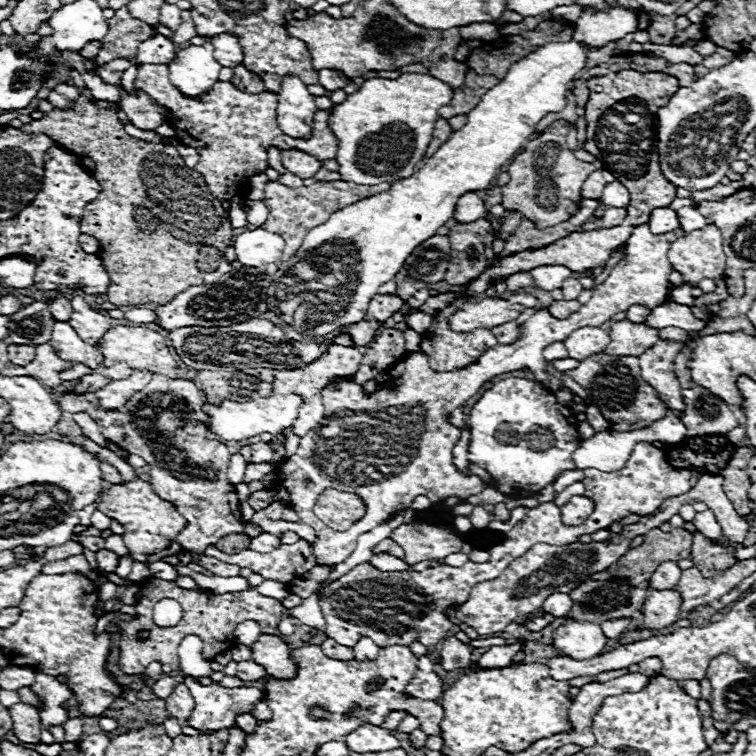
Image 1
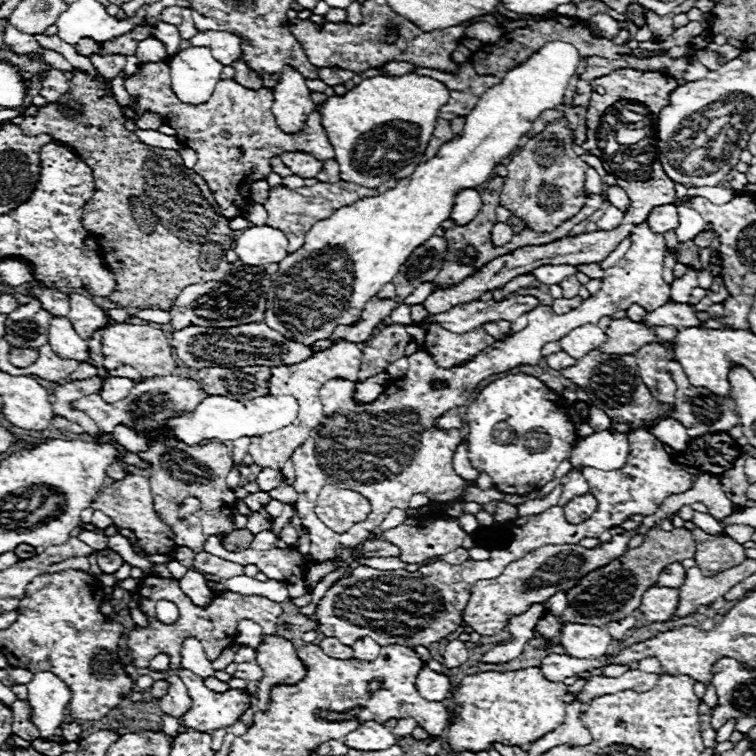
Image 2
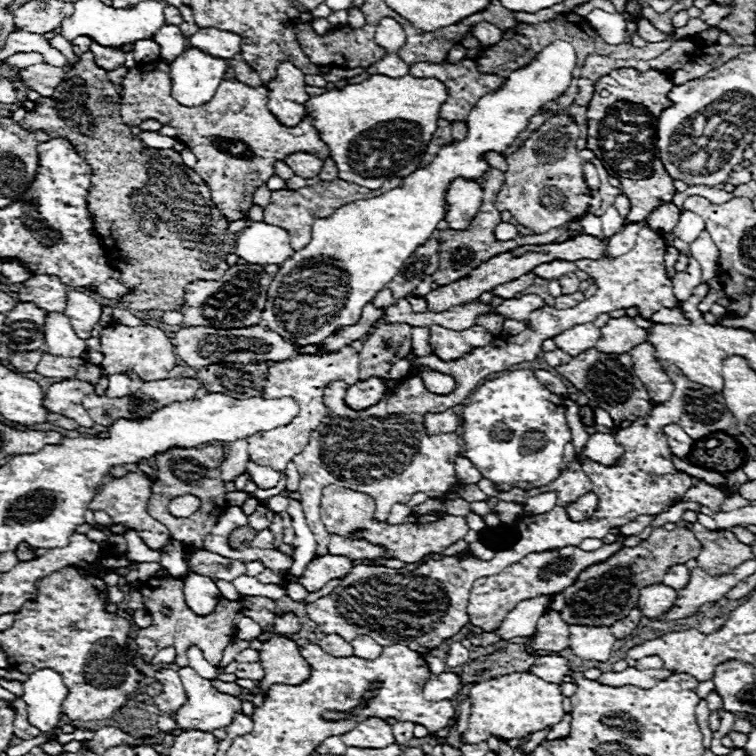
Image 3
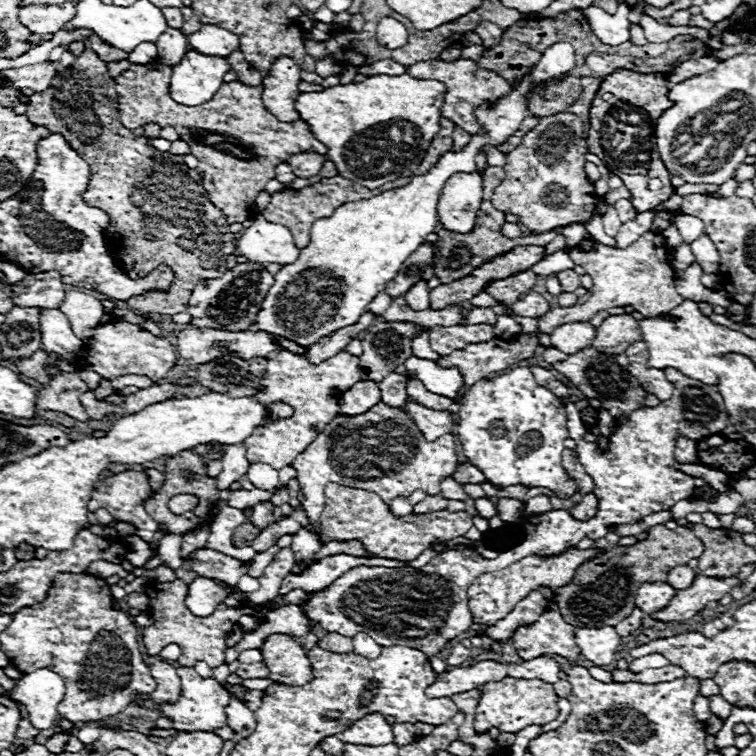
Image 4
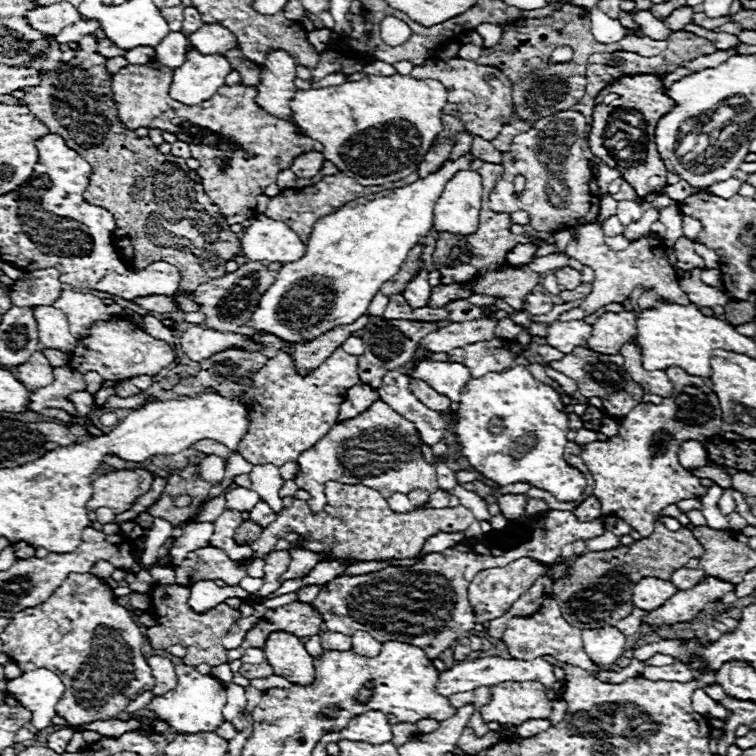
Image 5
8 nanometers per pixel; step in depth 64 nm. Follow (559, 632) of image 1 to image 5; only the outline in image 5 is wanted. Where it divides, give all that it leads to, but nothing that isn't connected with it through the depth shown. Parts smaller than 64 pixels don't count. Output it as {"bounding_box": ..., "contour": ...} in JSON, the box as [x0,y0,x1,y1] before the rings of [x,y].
{"bounding_box":[582,626,626,666],"contour":[[[614,626],[596,628],[596,630],[582,630],[582,642],[588,658],[598,666],[614,664],[626,646],[626,636],[618,632]]]}

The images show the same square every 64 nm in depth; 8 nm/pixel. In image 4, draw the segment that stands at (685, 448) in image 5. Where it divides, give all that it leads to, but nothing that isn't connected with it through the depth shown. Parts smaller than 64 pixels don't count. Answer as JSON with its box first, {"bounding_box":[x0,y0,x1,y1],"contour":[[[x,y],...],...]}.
{"bounding_box":[674,436,698,462],"contour":[[[678,436],[674,456],[676,456],[678,462],[698,462],[698,458],[696,458],[696,442],[686,438],[686,436]]]}

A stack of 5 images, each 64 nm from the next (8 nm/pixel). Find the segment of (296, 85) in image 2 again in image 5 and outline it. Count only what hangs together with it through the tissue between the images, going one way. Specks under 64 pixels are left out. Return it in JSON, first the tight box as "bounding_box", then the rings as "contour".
{"bounding_box":[258,50,296,120],"contour":[[[274,50],[268,54],[266,64],[260,68],[260,84],[258,88],[258,106],[262,106],[268,114],[290,120],[292,110],[288,106],[290,98],[296,94],[296,64],[290,54],[284,50]]]}

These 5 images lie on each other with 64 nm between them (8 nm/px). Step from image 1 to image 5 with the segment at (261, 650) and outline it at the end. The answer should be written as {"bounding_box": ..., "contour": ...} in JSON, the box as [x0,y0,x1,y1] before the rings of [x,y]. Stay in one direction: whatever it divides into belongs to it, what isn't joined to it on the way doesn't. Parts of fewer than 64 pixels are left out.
{"bounding_box":[262,632,314,686],"contour":[[[272,632],[262,650],[276,676],[298,686],[306,686],[314,680],[314,660],[296,636],[288,632]]]}

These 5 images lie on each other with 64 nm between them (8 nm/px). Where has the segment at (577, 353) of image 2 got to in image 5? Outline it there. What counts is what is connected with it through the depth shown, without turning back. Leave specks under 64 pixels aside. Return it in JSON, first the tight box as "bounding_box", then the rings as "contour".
{"bounding_box":[546,320,592,354],"contour":[[[584,320],[552,322],[548,326],[546,344],[564,352],[564,354],[570,354],[570,350],[574,350],[576,346],[586,346],[590,332],[592,332],[592,326],[586,324]]]}

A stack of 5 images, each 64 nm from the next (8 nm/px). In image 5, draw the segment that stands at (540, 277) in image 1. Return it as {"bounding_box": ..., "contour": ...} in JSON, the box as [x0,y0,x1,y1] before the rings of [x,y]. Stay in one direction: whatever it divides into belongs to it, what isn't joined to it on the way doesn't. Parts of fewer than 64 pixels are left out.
{"bounding_box":[528,252,568,274],"contour":[[[556,252],[556,254],[548,254],[542,258],[534,258],[528,268],[538,272],[538,274],[548,274],[550,270],[558,270],[562,266],[568,266],[568,256],[564,252]]]}

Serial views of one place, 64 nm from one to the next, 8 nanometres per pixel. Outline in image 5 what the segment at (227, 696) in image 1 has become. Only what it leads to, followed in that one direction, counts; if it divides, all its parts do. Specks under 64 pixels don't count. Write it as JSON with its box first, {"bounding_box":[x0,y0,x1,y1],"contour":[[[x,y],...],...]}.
{"bounding_box":[148,664,226,734],"contour":[[[186,664],[176,666],[176,678],[178,678],[178,686],[166,696],[152,698],[148,710],[182,734],[214,732],[224,722],[222,706],[226,704],[226,690],[222,682],[216,680],[214,676],[204,676],[194,666],[186,666]]]}

